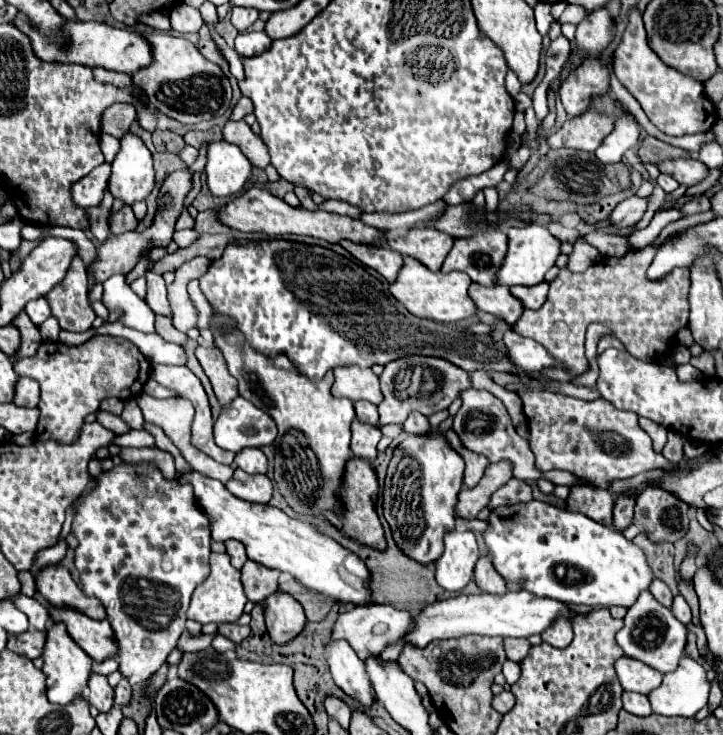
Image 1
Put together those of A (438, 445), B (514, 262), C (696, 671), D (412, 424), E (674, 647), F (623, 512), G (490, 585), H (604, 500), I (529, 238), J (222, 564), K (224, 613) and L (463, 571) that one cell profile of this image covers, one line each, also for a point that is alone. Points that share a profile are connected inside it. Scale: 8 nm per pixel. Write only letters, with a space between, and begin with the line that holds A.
A
B I
C
D
E
F
G
H
J K
L

